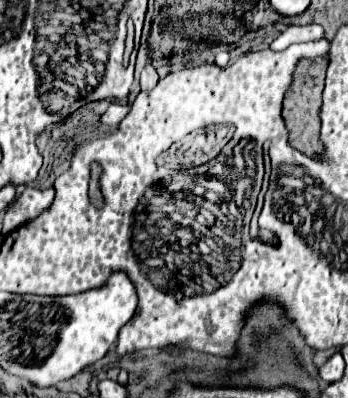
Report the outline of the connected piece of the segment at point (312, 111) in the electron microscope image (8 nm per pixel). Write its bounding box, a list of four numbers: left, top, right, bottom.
[283,58,325,158]

